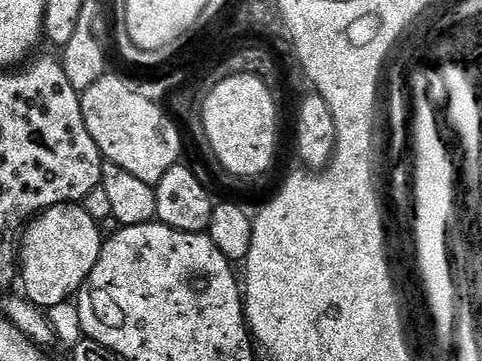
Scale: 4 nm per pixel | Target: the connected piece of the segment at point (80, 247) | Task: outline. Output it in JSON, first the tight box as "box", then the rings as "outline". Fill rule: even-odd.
{"box":[19,202,105,310],"outline":[[[77,202],[48,208],[41,215],[34,217],[22,235],[19,249],[19,276],[22,286],[24,284],[22,291],[26,299],[46,310],[52,310],[53,307],[65,303],[68,299],[70,301],[85,284],[86,278],[90,276],[91,270],[98,261],[105,241],[100,230],[102,230],[100,223],[95,222]]]}

